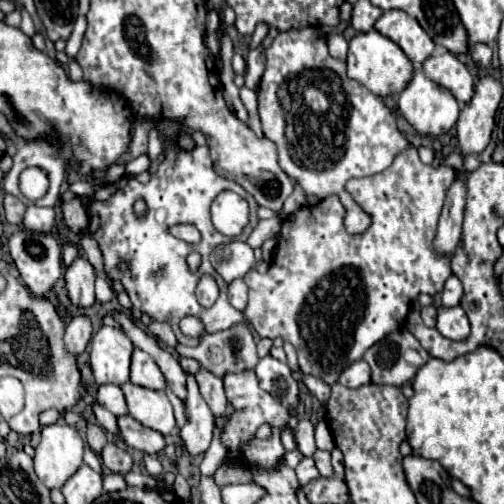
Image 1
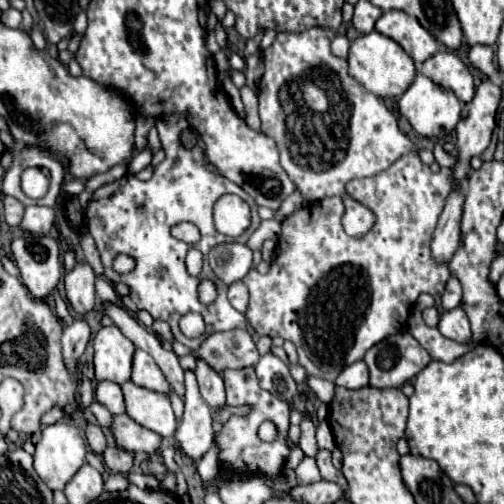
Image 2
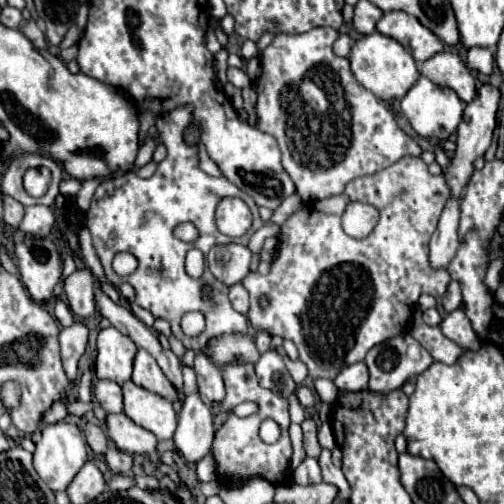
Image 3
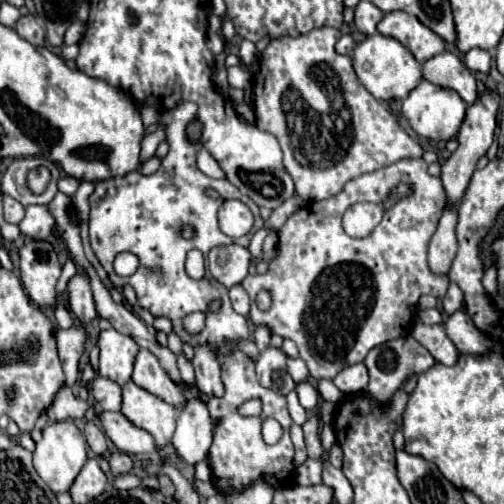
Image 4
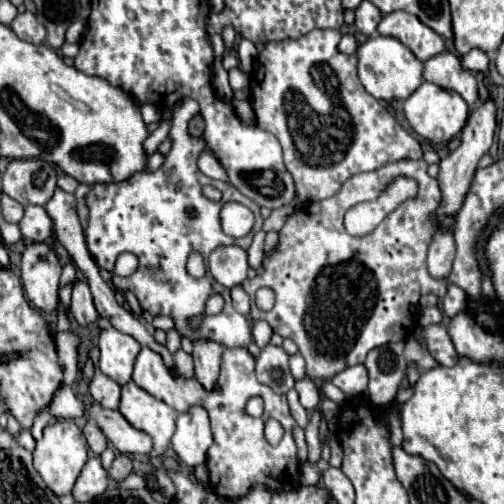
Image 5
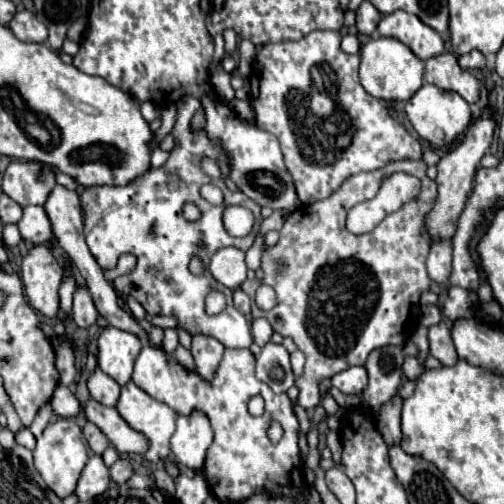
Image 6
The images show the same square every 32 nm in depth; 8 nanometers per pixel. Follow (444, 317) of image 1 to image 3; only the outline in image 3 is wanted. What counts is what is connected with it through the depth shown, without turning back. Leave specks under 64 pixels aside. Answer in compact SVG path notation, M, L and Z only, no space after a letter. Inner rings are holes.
M456 308L454 312L450 312L442 318L440 330L446 338L454 340L458 346L462 346L466 350L480 348L480 340L476 338L476 332L472 330L472 324L466 318L466 314L462 312L462 308Z

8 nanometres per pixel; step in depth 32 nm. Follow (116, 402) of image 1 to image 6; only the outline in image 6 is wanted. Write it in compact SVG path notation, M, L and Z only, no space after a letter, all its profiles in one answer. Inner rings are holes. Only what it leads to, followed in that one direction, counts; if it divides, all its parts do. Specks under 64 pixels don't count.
M96 368L94 374L88 378L88 390L96 402L110 406L110 408L114 408L118 398L120 398L118 382L114 382L108 374L100 372L100 368Z

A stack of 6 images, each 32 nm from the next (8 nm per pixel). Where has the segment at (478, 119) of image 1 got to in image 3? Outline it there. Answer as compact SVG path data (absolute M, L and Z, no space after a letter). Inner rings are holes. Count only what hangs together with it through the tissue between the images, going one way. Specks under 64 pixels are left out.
M482 84L482 88L476 94L476 100L468 102L464 108L462 122L458 124L458 140L456 140L456 154L452 158L452 164L446 168L446 180L450 186L452 196L460 196L462 188L468 182L468 176L474 172L474 160L478 154L484 154L492 142L492 130L496 128L496 110L500 102L500 90L492 84Z

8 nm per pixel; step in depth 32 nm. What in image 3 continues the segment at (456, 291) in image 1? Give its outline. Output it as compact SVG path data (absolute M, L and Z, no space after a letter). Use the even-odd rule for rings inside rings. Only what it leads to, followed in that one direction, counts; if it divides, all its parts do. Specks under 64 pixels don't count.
M452 280L452 282L448 284L448 290L446 290L444 298L442 298L442 306L444 306L444 310L446 310L446 312L452 312L452 310L460 308L460 304L462 304L460 284L458 284L456 280Z

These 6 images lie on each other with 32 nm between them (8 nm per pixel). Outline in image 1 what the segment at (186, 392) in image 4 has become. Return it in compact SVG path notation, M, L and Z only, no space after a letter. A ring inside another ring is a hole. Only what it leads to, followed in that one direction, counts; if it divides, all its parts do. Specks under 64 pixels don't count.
M134 348L134 352L132 352L130 382L144 386L144 388L152 388L152 390L164 390L166 388L166 380L162 376L160 368L156 366L154 358L140 348Z

